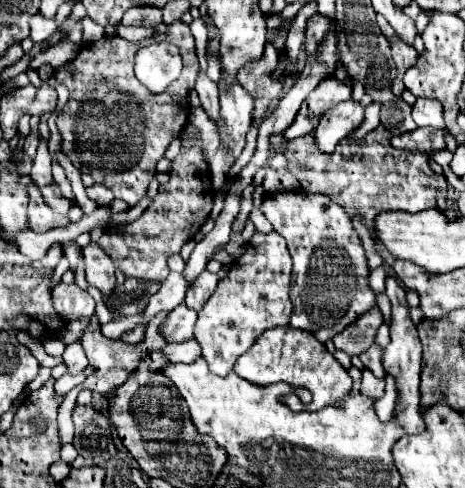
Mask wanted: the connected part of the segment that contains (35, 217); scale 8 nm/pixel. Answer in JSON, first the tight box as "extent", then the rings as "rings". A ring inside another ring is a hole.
{"extent":[29,185,69,233],"rings":[[[29,185],[29,229],[37,233],[45,233],[53,227],[65,227],[69,219],[65,215],[57,215],[43,203],[43,197],[35,185]]]}

